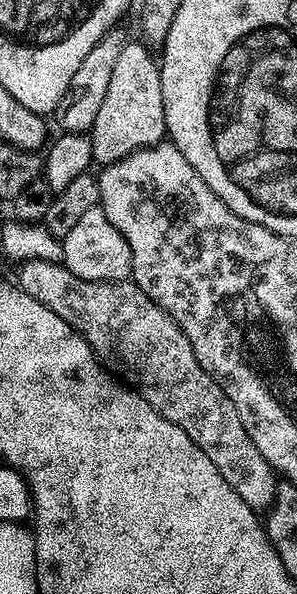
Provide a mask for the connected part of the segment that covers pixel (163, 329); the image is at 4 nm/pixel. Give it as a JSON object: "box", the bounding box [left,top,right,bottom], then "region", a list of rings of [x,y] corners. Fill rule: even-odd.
{"box":[18,260,277,512],"region":[[[29,260],[18,267],[19,289],[57,312],[91,346],[95,357],[112,375],[125,380],[135,393],[165,420],[177,424],[217,464],[217,472],[229,480],[229,488],[256,512],[271,509],[277,485],[276,471],[249,440],[241,416],[229,396],[201,368],[181,327],[131,280],[94,282],[73,276],[62,262]]]}

